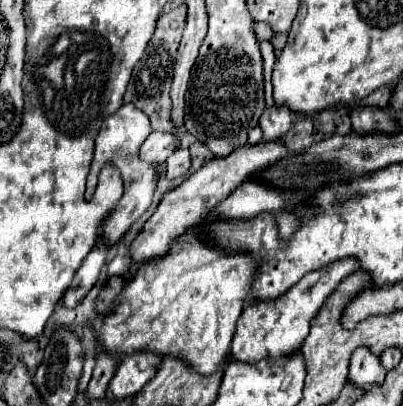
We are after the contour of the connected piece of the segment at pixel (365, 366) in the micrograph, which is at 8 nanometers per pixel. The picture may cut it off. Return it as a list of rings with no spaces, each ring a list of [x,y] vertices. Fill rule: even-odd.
[[[358,348],[350,360],[350,372],[348,382],[356,388],[366,388],[372,384],[382,384],[386,376],[384,366],[380,364],[380,358],[370,354],[366,348]]]

